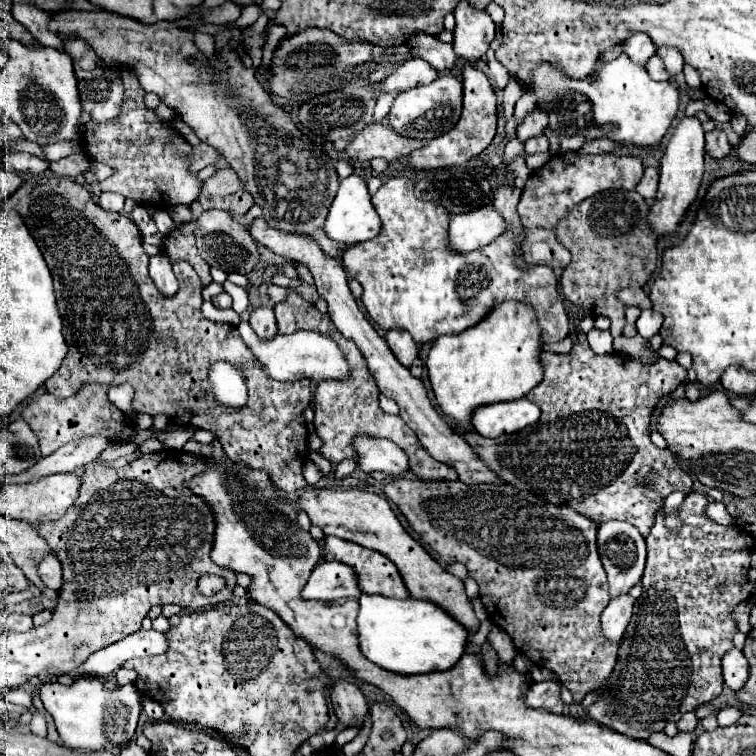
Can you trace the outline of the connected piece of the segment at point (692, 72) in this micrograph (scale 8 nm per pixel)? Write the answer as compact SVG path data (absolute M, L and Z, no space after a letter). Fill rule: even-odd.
M685 64L685 68L683 68L683 74L685 74L685 82L687 82L687 86L689 86L689 88L701 88L699 72L697 72L693 66Z

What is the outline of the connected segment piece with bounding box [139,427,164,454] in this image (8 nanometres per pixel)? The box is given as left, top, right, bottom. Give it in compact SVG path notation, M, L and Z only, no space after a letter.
M151 427L152 436L145 440L140 446L139 449L142 454L150 454L153 452L158 452L163 449L163 444L155 437L158 432L157 429Z

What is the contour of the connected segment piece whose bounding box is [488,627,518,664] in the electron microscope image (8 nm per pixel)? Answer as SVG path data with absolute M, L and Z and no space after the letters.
M494 627L488 634L488 641L493 644L493 648L497 650L497 656L505 662L510 664L518 653L517 648L513 644L511 637L502 629Z

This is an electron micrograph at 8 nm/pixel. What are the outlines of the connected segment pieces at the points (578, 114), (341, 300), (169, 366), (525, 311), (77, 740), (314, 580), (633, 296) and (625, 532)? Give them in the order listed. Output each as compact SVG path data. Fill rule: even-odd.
M621 54L613 62L603 62L597 76L585 80L569 80L559 68L541 64L533 72L527 90L539 98L539 106L549 112L549 128L553 132L567 132L561 152L577 152L585 142L595 138L611 138L621 144L651 146L659 142L679 110L677 82L655 82L649 78L645 66Z
M257 218L257 220L251 224L249 232L251 232L251 236L253 236L259 244L267 246L267 248L269 248L271 252L275 252L277 256L283 256L285 260L295 260L295 262L301 262L301 264L309 266L309 270L311 270L311 274L313 274L313 278L315 278L315 286L317 286L319 296L325 298L327 304L329 304L329 316L331 316L333 324L337 326L337 330L339 330L345 338L353 340L353 342L359 346L361 354L363 354L365 360L367 360L369 372L371 372L371 376L375 378L375 382L377 382L377 386L379 386L379 390L381 390L385 396L393 398L393 400L399 404L399 408L401 408L401 412L399 412L401 418L403 418L403 420L409 424L409 428L419 436L423 448L425 448L435 460L443 462L451 466L451 468L455 468L457 474L459 474L459 480L465 482L465 484L481 484L481 482L495 482L495 484L497 484L499 478L497 478L493 472L489 472L489 468L485 468L485 464L481 462L481 458L475 456L473 448L471 448L457 432L453 432L453 430L449 428L449 424L443 420L443 416L433 408L433 404L431 404L431 400L429 400L429 396L427 396L427 390L425 390L423 382L421 382L419 378L415 378L415 376L409 372L409 368L405 368L405 366L393 356L393 352L389 350L387 342L385 342L385 340L375 332L375 328L367 322L367 318L365 318L363 312L359 310L359 306L357 306L357 302L355 302L355 298L353 298L353 294L351 294L351 290L349 290L349 286L347 286L347 274L345 274L343 266L339 264L339 260L327 258L327 256L321 252L321 248L315 244L313 238L309 238L309 236L305 236L305 234L287 234L287 232L269 228L267 222L261 220L261 218Z
M33 176L25 180L13 196L9 196L3 210L15 210L27 224L31 236L43 252L43 258L53 274L53 286L57 296L59 314L63 318L63 336L69 352L55 372L55 376L45 380L47 392L55 396L71 396L79 392L81 386L95 382L105 386L117 386L129 382L135 388L133 412L147 412L151 416L167 414L173 422L189 422L193 428L211 430L223 444L225 454L231 460L247 462L251 468L269 472L271 480L285 492L295 492L305 488L305 478L301 474L303 462L307 460L307 424L303 410L311 404L313 392L309 380L281 382L267 376L255 356L249 352L237 326L215 324L201 314L201 290L203 284L197 272L185 264L175 264L175 276L179 280L177 296L163 296L153 284L147 262L149 256L141 246L141 234L135 222L123 214L107 212L97 202L93 202L91 192L71 178L57 176ZM213 362L233 362L241 368L249 386L247 404L241 408L227 408L215 400L209 390L209 366Z
M515 300L493 306L479 324L461 334L439 336L427 356L427 372L439 408L467 428L477 406L527 396L543 380L541 346L535 310Z
M81 676L71 686L59 682L45 682L39 690L45 710L53 716L55 726L63 742L71 748L85 750L105 750L123 748L131 742L137 720L141 714L141 698L133 684L117 686L115 690L105 690L107 678Z
M323 560L309 576L309 582L303 588L301 596L307 600L337 602L343 598L357 600L361 596L361 590L357 586L357 574L351 566Z
M629 288L619 292L619 300L623 300L627 306L639 306L639 308L651 308L651 300L645 294L643 288Z
M605 522L599 524L597 530L597 546L599 546L599 556L605 566L607 578L609 578L609 594L621 596L621 592L629 592L631 586L635 586L645 568L645 558L647 558L647 548L645 548L645 538L639 534L637 528L633 528L627 522Z

